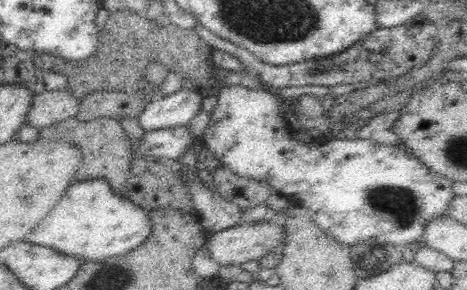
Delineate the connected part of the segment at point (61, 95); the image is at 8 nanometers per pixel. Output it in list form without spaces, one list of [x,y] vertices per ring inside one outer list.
[[[67,88],[34,94],[24,124],[42,130],[57,121],[65,121],[77,113],[80,101]]]

